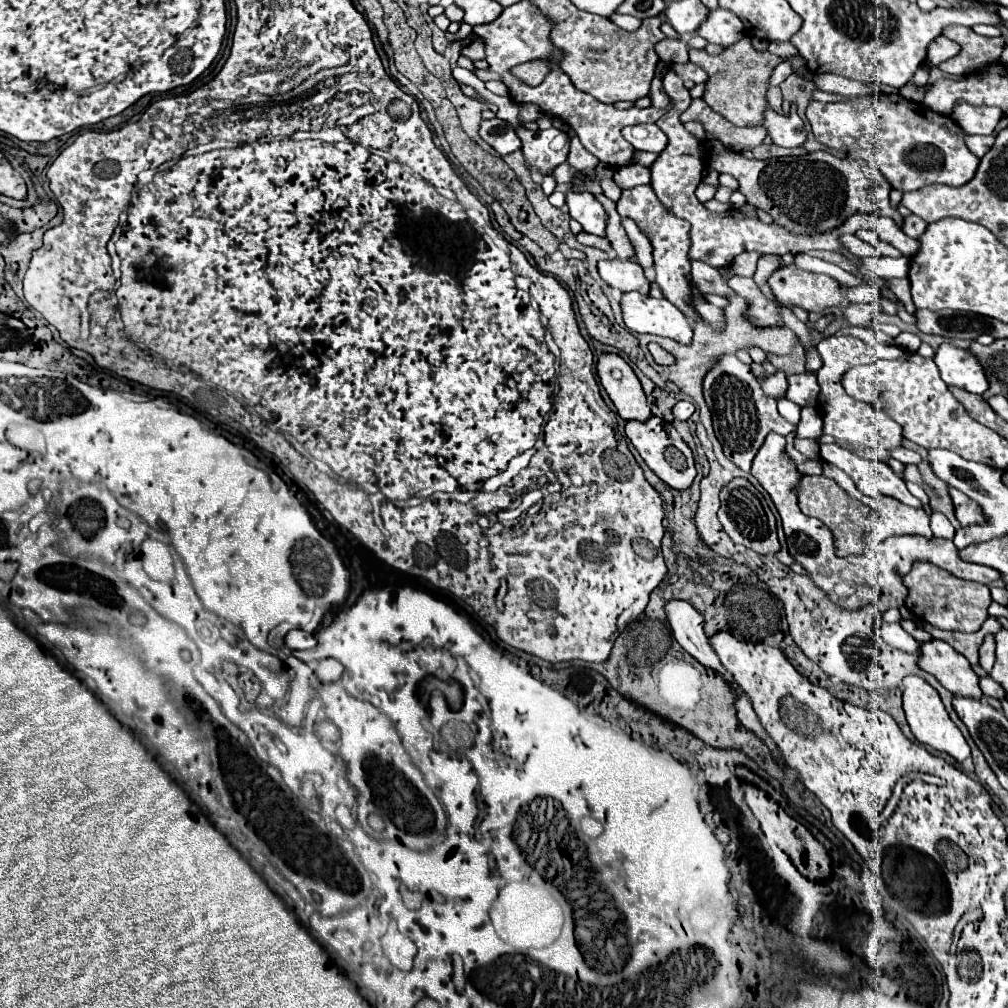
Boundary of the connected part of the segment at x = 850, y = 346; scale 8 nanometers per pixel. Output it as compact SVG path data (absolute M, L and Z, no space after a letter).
M827 337L817 345L821 357L823 357L823 367L817 371L817 381L821 387L819 393L819 403L823 409L823 425L825 425L825 433L833 435L835 439L843 439L847 441L853 449L853 453L867 457L867 459L879 459L885 461L889 459L889 449L899 447L903 441L901 435L901 427L895 425L895 421L885 415L879 413L873 405L869 403L861 403L855 401L853 397L849 397L841 385L841 377L847 369L855 367L855 365L865 365L865 363L873 363L877 359L903 359L907 353L903 353L903 349L895 347L895 345L883 345L883 343L875 343L875 345L867 345L861 339L855 337Z

